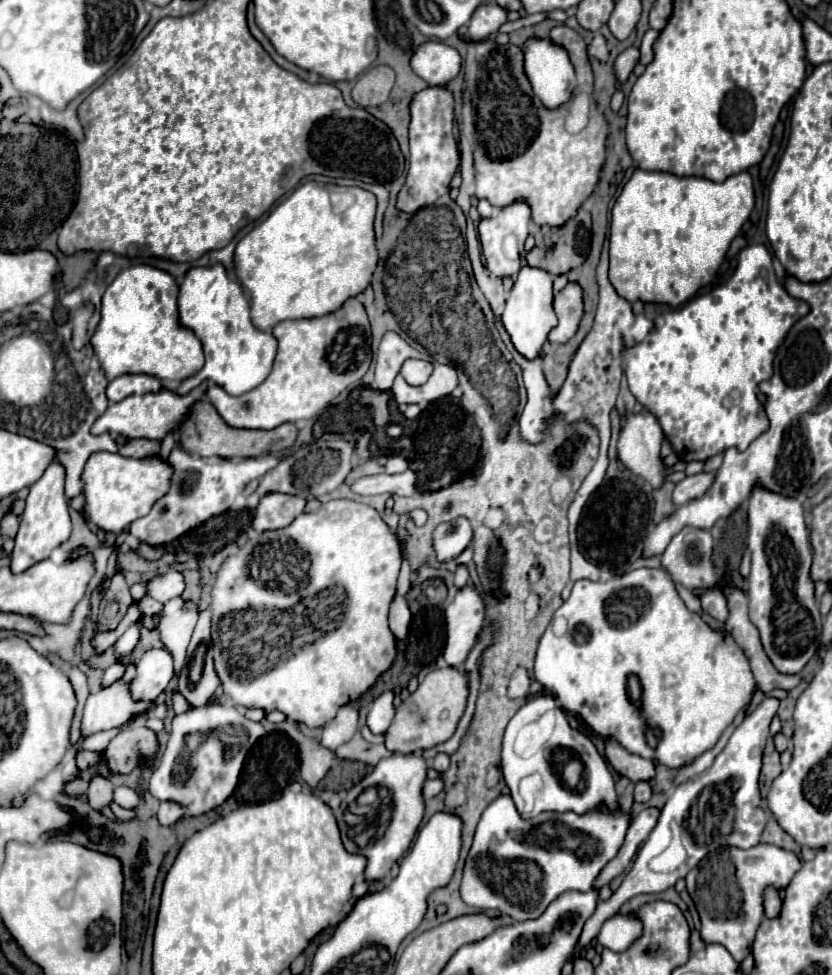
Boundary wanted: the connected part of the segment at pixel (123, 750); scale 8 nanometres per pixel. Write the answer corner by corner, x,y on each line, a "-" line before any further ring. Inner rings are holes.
137,725
115,735
105,749
105,757
113,773
129,773
139,765
139,757
153,757
155,751
155,733
143,725

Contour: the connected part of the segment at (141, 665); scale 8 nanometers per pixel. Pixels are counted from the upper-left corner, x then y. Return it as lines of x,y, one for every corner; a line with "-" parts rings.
147,649
137,659
137,675
129,685
133,701
155,701
173,675
173,657
167,649

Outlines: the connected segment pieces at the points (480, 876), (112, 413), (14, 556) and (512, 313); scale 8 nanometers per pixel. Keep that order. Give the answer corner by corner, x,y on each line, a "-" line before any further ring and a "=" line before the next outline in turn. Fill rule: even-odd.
499,795
479,819
463,867
461,899
471,907
483,911
495,909
515,921
537,919
561,893
585,893
593,887
593,879
597,879
601,867
617,855
629,821
627,811
621,815
603,815
595,809
583,815
545,811
533,819
521,819
511,795
-
493,839
499,841
493,845
=
205,385
197,387
195,391
191,391
189,395
181,397
175,391
169,389
161,389
159,393
145,393
145,395
129,395
119,403
109,403
107,411
93,423
91,433
93,435
101,435
101,433
117,433
129,439
137,439
137,437
145,437
145,439
155,439
161,441
169,431
173,431
177,427
177,423
181,423
181,419
185,419
187,411
189,411
189,403
193,403
193,399
199,399
205,393
=
53,459
49,467
43,471
41,479
35,481
25,499
25,513
21,515
21,527
15,539
15,549
11,553
11,571
23,573
35,563
47,559
55,547
65,543
71,533
69,519
69,503
65,499
65,467
=
523,265
521,271
517,273
515,285
509,293
505,311
501,315
503,325
505,325
507,333
511,335
511,341
515,345
515,349
527,359
537,357
543,343
547,341
549,331
557,325
557,317
553,313
553,287
551,285
553,285
553,277
547,271

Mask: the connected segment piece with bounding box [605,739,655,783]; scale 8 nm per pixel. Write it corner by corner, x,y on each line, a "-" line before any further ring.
605,739
605,757
619,775
631,779
633,783
651,781
655,775
655,765
651,759
643,759
639,755
629,753
615,739

